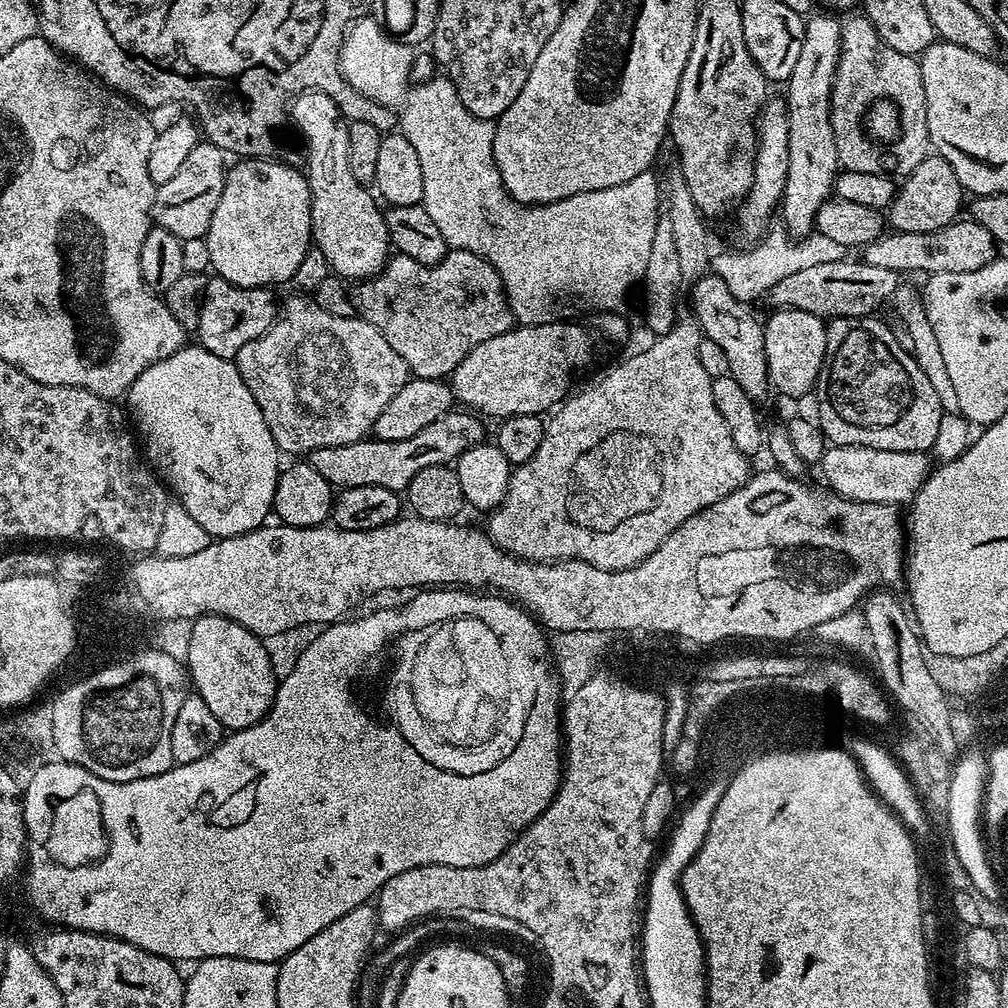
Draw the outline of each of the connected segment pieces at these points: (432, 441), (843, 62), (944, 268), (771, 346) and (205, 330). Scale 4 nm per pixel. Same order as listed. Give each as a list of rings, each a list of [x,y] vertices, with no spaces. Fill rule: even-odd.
[[[450,410],[442,418],[430,422],[430,426],[426,426],[426,430],[418,430],[414,438],[402,438],[398,442],[365,438],[342,446],[316,448],[307,453],[306,463],[314,466],[314,470],[318,470],[318,474],[322,474],[328,484],[340,490],[358,486],[382,486],[391,492],[403,493],[410,478],[414,478],[418,470],[439,464],[451,465],[462,453],[485,439],[484,428],[479,424],[481,421],[471,411],[456,411]]]
[[[863,14],[840,25],[840,53],[832,83],[832,130],[836,157],[849,172],[903,178],[930,152],[920,65],[886,46]]]
[[[957,219],[955,224],[933,232],[889,231],[862,249],[862,259],[870,266],[882,266],[898,274],[904,272],[949,272],[962,274],[966,270],[982,270],[991,260],[997,259],[998,245],[990,230],[986,230],[977,220]]]
[[[781,308],[763,321],[764,349],[768,363],[768,383],[784,396],[804,396],[813,391],[824,365],[826,324],[823,319],[805,310]]]
[[[212,278],[204,285],[204,297],[200,303],[200,317],[195,335],[200,336],[199,347],[218,354],[218,358],[232,360],[254,338],[264,336],[266,330],[278,319],[278,300],[271,287],[240,288],[219,278]]]

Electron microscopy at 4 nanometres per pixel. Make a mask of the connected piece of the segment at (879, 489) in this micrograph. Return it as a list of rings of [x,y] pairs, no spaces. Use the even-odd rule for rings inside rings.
[[[831,445],[824,451],[820,470],[829,489],[848,500],[871,504],[909,503],[932,472],[925,452],[874,450],[873,447]]]

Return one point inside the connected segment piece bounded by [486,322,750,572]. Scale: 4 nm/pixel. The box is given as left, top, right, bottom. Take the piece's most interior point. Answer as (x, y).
(621, 465)

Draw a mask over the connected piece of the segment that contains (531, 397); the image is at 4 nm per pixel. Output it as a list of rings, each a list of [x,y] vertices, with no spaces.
[[[568,322],[513,326],[510,331],[498,334],[498,338],[490,338],[482,342],[482,346],[474,346],[474,350],[470,350],[470,354],[466,354],[466,358],[462,358],[462,362],[452,372],[450,387],[453,397],[459,403],[461,400],[465,409],[481,417],[540,416],[544,411],[547,413],[555,409],[569,395],[568,379],[579,368],[586,367],[592,356],[592,340],[587,330],[580,324],[564,323]]]

